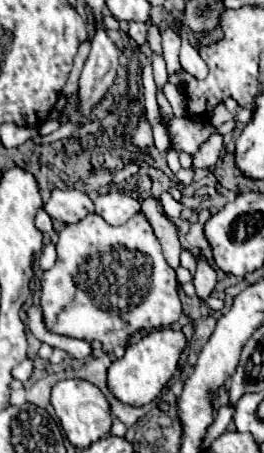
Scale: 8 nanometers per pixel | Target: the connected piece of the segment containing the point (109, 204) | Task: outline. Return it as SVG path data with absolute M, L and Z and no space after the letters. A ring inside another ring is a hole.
M111 189L109 193L99 195L95 199L95 213L115 227L127 223L133 215L139 213L139 209L141 209L141 203L119 189Z

